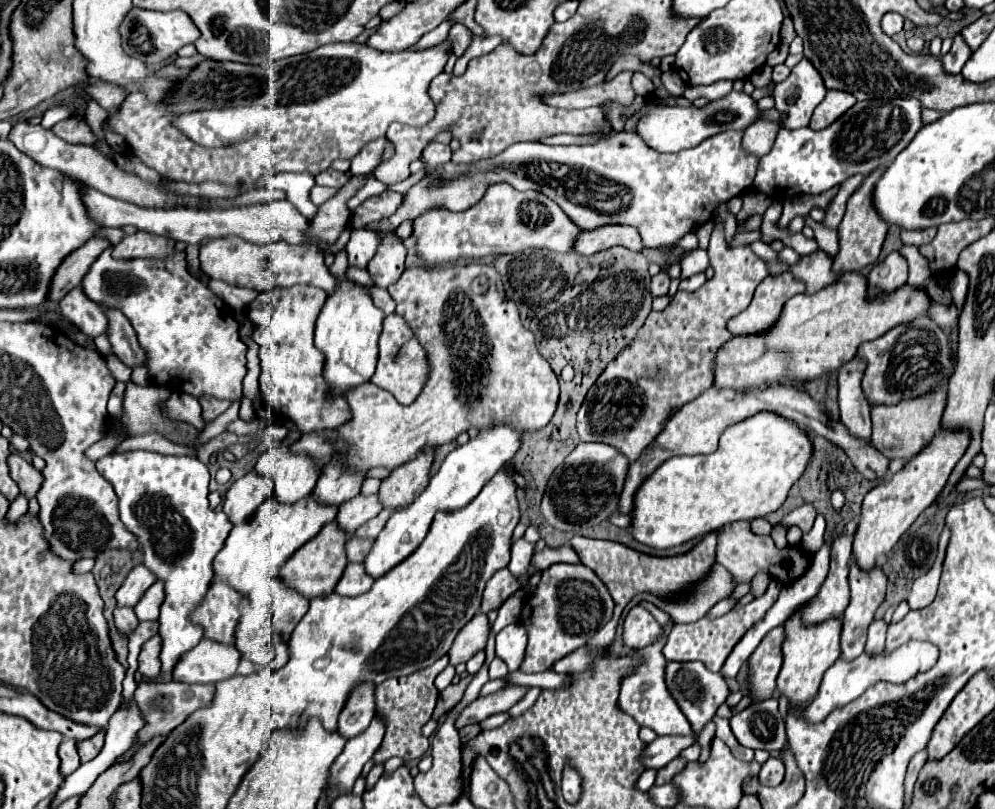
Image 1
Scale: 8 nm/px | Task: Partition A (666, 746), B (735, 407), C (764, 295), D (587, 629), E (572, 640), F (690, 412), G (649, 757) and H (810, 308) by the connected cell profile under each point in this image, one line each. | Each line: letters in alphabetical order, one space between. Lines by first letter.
A G
B F
C
D E
H

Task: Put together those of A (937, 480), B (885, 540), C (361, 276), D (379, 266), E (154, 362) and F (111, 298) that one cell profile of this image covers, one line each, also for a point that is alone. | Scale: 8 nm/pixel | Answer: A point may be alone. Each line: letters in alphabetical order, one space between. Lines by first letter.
A B
C
D
E F

